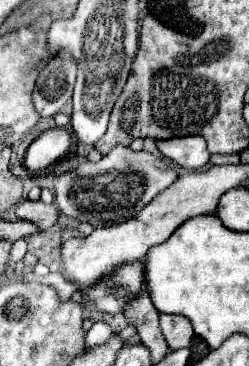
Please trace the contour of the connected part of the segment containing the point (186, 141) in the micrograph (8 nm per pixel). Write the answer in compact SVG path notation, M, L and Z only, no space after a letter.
M188 135L188 137L174 137L174 139L160 139L156 147L162 155L178 163L186 169L200 169L208 163L210 153L206 149L206 139L202 135Z

